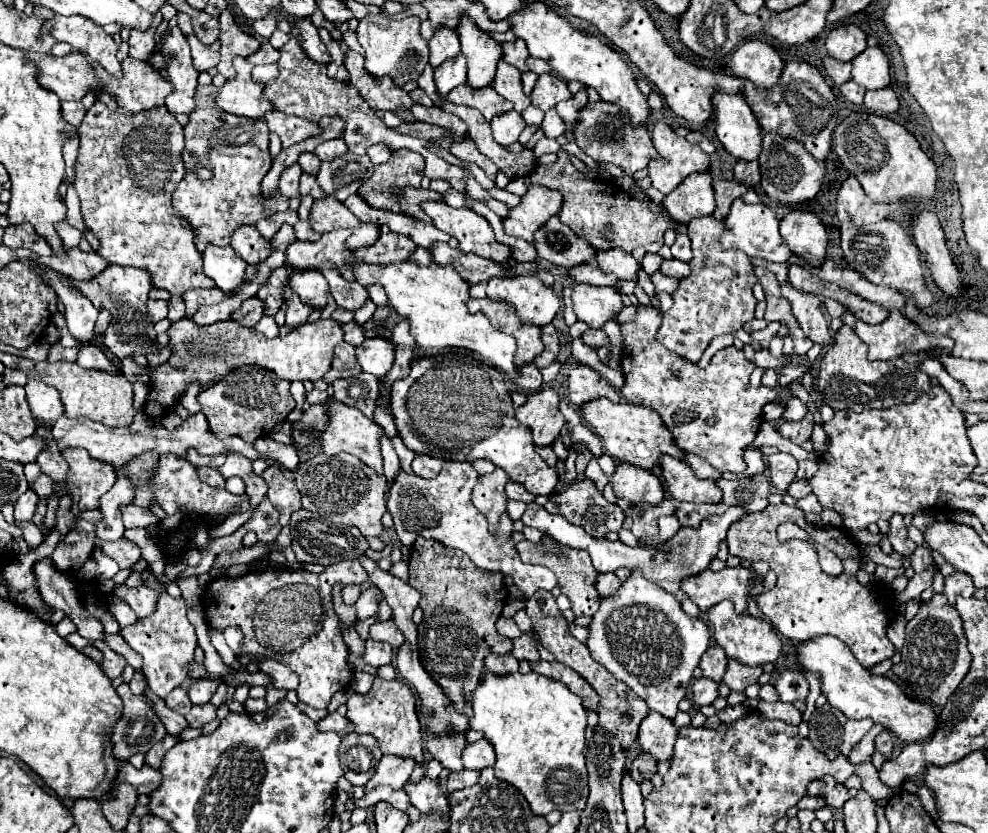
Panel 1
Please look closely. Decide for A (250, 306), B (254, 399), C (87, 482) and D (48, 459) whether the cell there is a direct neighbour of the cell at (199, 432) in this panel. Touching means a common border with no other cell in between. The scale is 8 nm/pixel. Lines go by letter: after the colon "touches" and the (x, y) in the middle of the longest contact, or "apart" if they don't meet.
A: apart
B: touches (214, 434)
C: touches (90, 456)
D: touches (54, 439)

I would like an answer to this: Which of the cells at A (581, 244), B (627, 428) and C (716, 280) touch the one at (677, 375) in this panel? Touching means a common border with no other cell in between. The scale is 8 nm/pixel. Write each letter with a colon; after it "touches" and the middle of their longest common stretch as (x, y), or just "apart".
A: apart
B: touches (661, 420)
C: touches (667, 348)

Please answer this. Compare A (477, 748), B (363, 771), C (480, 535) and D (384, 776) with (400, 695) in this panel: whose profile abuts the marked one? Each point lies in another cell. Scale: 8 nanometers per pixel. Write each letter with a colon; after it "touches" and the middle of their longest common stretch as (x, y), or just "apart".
A: apart
B: touches (374, 737)
C: apart
D: touches (402, 756)

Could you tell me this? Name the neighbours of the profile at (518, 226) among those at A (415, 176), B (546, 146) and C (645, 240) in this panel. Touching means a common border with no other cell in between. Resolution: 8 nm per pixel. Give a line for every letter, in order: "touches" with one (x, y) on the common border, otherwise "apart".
A: apart
B: apart
C: touches (555, 190)

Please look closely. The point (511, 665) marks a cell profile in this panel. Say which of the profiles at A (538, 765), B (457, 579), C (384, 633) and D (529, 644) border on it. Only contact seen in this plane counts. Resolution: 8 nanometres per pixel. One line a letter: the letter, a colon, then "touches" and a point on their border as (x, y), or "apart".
A: touches (500, 675)
B: touches (488, 656)
C: apart
D: touches (514, 656)

